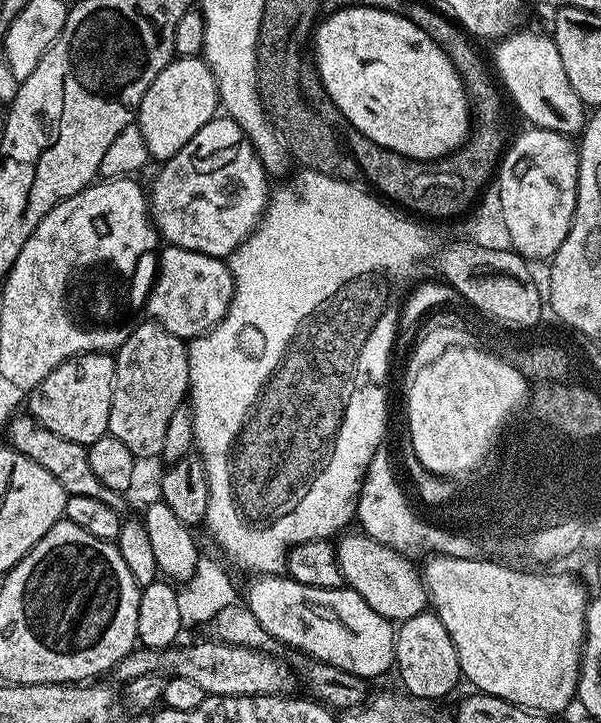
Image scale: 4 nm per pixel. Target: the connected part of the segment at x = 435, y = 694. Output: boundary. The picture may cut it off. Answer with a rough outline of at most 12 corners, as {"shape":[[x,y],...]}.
{"shape":[[425,610],[396,636],[409,694],[440,700],[462,684],[456,647]]}

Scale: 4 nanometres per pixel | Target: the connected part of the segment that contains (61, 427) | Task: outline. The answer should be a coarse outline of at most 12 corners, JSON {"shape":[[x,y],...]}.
{"shape":[[92,354],[31,393],[63,440],[109,435],[114,364]]}

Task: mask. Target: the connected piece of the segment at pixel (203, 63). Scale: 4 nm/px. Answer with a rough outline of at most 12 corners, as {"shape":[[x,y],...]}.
{"shape":[[176,56],[150,82],[149,157],[189,147],[221,104],[208,61]]}

